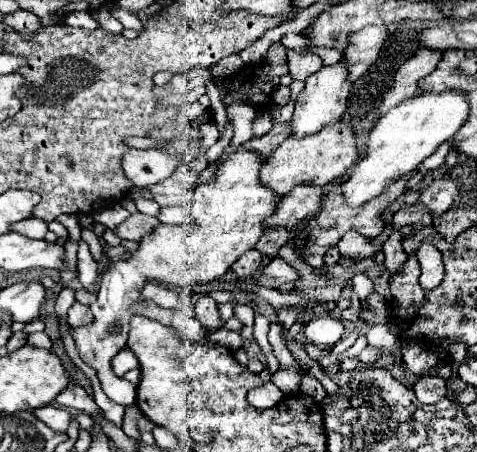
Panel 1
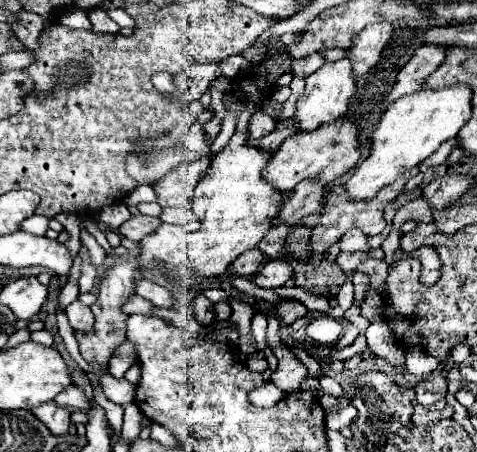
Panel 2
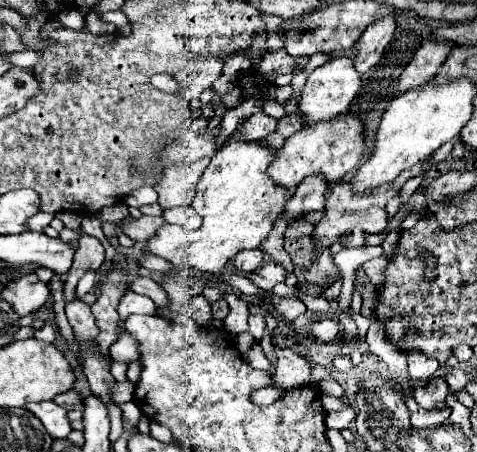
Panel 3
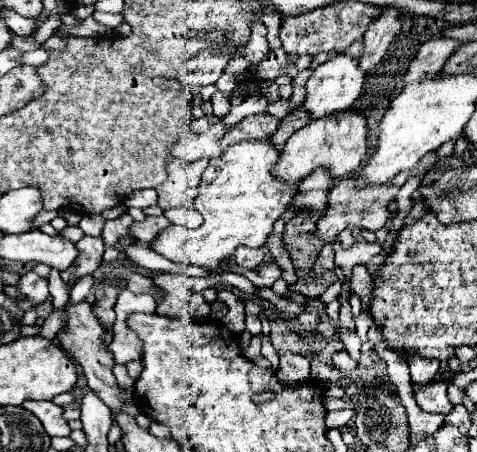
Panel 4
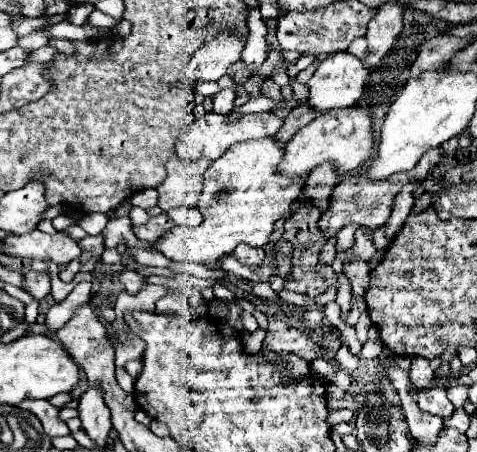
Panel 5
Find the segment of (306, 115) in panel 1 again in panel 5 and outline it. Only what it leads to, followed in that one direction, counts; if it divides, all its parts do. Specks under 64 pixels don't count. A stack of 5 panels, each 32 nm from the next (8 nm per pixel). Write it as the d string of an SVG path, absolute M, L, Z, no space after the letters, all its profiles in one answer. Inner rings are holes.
M336 52L330 54L326 60L320 62L320 66L316 68L314 76L308 82L310 88L310 96L308 96L308 104L312 108L316 108L318 112L328 112L332 108L346 108L352 106L360 100L362 90L364 90L364 82L370 74L370 68L364 66L356 56L352 56L350 52Z

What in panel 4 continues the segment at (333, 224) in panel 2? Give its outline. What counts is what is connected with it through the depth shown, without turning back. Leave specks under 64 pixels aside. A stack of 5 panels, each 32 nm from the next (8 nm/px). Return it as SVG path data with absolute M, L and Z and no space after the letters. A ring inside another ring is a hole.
M356 176L336 180L336 184L332 186L332 190L328 194L328 208L326 208L324 216L318 220L318 234L322 236L324 242L330 242L336 238L336 234L340 230L344 230L350 224L372 230L372 232L384 228L390 218L388 204L394 200L398 190L400 190L400 186L394 186L394 184L390 184L390 186L388 184L366 184L364 188L360 188L360 186L356 186Z

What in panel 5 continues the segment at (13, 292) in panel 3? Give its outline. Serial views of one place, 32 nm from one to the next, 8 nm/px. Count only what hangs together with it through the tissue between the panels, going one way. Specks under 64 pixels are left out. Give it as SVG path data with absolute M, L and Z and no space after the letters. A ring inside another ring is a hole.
M44 270L44 272L26 272L24 274L24 290L28 290L34 298L44 298L48 292L50 292L50 272Z

